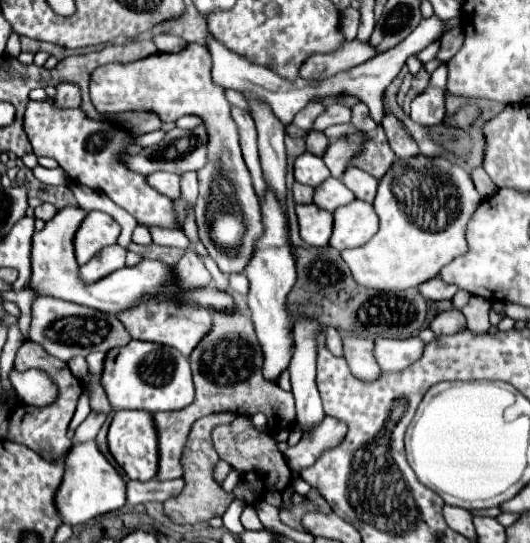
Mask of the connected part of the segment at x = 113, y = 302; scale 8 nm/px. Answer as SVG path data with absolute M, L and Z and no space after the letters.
M65 207L65 209L57 211L57 215L51 221L47 221L43 231L33 235L29 289L33 289L37 295L57 297L57 299L79 303L79 305L85 305L85 307L91 307L97 311L105 311L105 313L119 313L125 307L131 307L135 301L139 301L143 297L147 299L147 297L157 295L157 293L163 293L163 295L177 299L181 303L195 301L195 303L203 305L205 309L209 309L209 307L221 309L221 311L235 309L233 299L227 293L221 293L213 287L205 287L201 291L181 291L175 285L171 265L165 265L161 261L143 259L135 267L117 269L115 273L99 279L99 283L85 283L79 275L79 265L77 265L75 255L73 255L73 235L75 235L75 231L81 225L81 219L85 215L87 215L87 211L81 207Z

